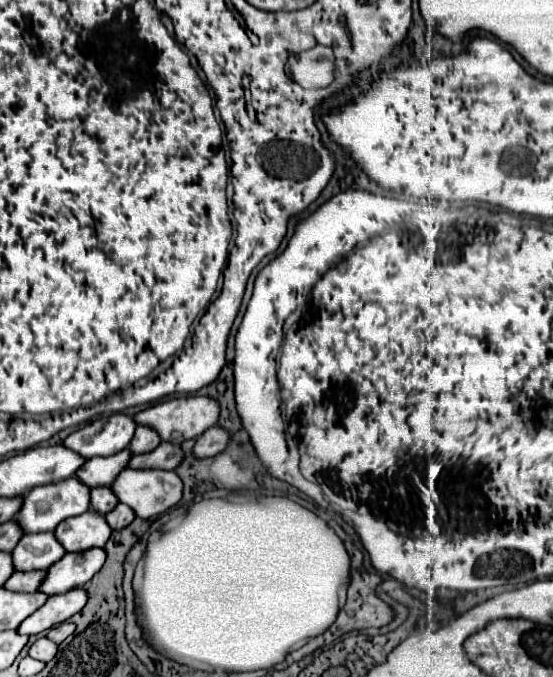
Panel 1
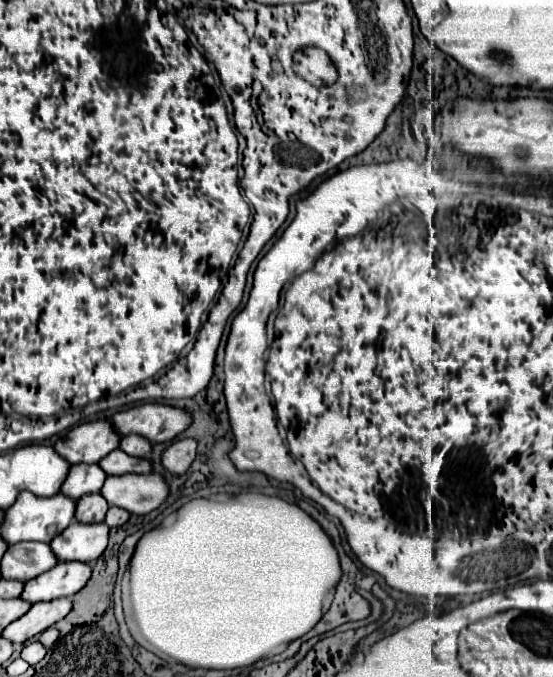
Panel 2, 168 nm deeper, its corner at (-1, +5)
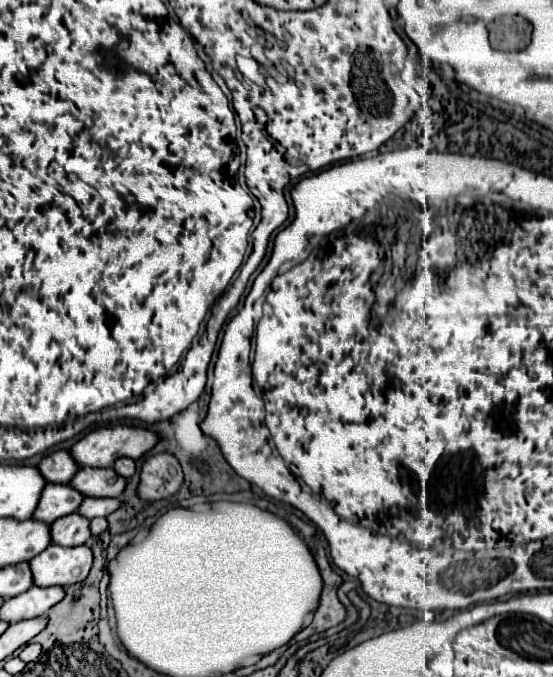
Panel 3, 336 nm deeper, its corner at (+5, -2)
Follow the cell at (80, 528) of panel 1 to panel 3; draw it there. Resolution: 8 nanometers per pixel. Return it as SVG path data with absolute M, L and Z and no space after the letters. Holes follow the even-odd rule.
M51 544L29 562L29 568L33 568L35 586L67 588L87 578L91 570L91 562L93 562L93 554L85 544L75 548Z

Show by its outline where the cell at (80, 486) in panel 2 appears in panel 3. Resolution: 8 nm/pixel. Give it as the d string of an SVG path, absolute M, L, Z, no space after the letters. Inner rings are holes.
M47 484L41 492L41 500L33 514L33 520L53 524L57 518L73 514L81 500L83 496L69 484Z

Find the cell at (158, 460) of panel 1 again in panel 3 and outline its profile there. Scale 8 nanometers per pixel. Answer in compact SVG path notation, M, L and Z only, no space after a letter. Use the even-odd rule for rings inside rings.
M79 468L69 484L77 488L85 498L119 498L125 490L125 478L117 476L113 468Z

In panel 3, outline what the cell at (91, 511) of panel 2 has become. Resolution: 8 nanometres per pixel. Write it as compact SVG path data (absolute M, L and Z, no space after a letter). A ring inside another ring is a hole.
M69 514L51 524L51 544L81 546L89 540L89 520L79 514Z

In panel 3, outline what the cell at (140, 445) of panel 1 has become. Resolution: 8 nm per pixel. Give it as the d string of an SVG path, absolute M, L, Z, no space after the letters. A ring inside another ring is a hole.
M117 458L113 470L123 478L131 478L135 474L135 462L131 458Z

